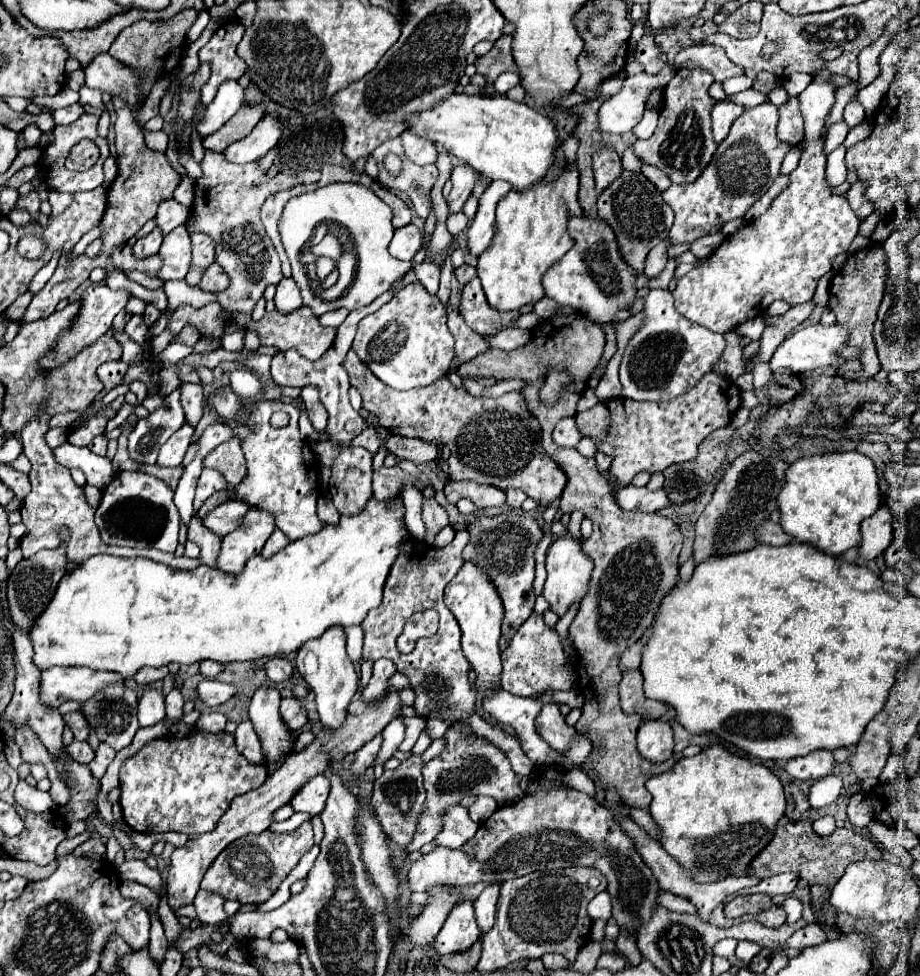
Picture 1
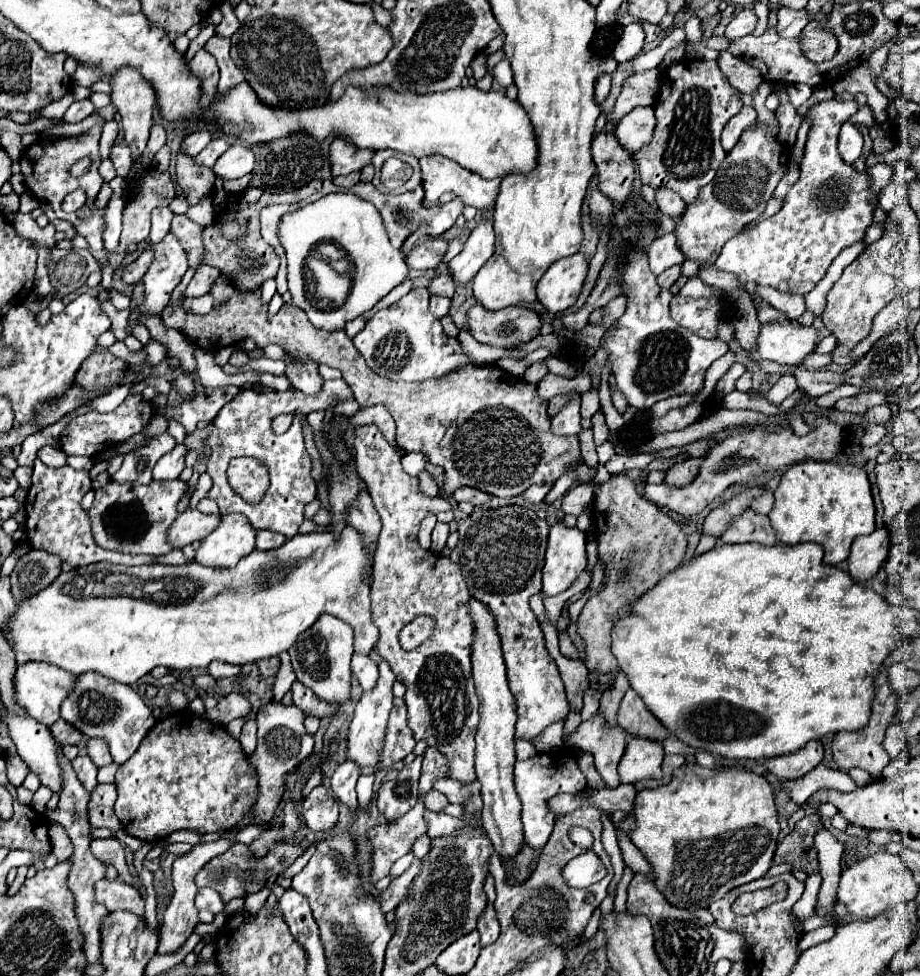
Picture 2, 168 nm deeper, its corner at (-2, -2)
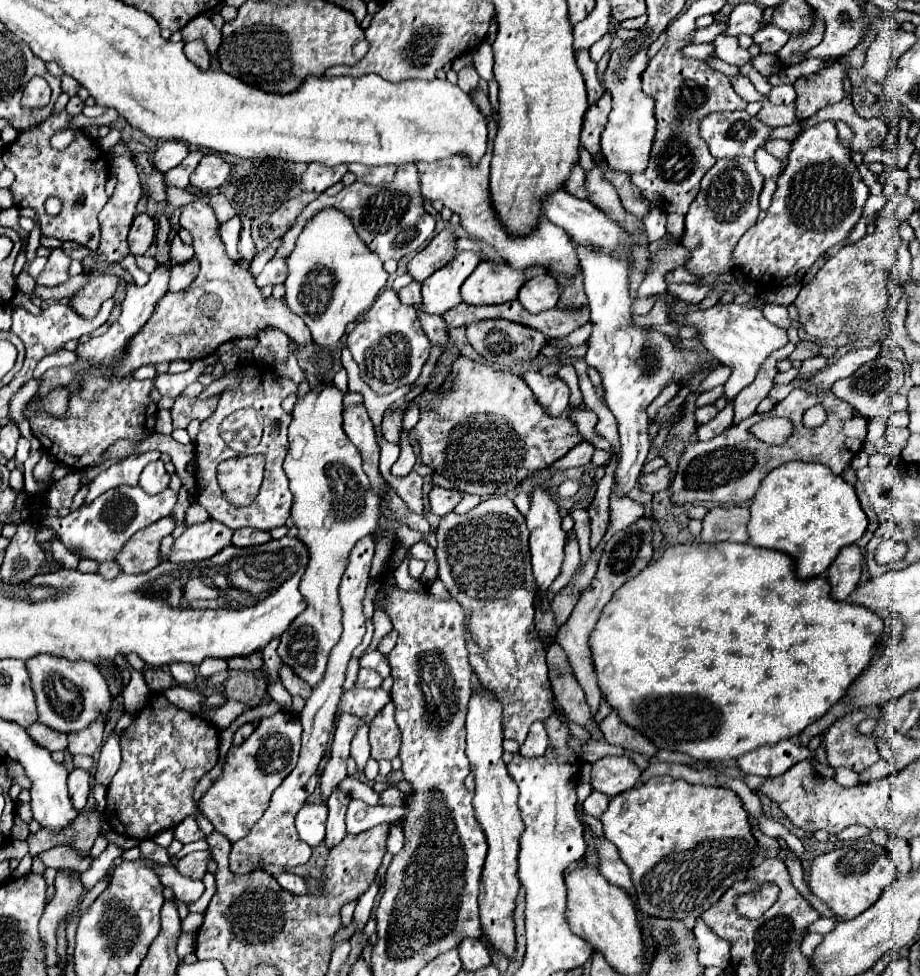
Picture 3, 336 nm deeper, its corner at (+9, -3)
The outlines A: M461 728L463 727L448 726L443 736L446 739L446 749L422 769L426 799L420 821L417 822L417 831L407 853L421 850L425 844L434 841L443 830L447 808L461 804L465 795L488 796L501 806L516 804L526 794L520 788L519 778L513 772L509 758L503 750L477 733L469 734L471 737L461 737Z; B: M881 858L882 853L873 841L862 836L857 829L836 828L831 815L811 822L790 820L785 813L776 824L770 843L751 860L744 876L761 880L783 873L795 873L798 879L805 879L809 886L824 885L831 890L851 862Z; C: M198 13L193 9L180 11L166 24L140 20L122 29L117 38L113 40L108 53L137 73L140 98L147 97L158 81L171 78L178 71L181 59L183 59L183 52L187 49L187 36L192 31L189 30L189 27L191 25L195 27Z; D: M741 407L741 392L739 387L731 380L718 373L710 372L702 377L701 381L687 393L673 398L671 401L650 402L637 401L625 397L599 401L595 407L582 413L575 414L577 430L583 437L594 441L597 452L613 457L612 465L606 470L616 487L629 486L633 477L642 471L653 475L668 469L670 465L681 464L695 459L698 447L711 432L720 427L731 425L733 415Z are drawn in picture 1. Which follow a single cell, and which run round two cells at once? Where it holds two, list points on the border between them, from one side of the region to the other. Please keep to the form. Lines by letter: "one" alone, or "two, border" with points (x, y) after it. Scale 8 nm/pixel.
A: one
B: two, border (812, 822), (812, 829), (822, 835), (828, 835), (835, 827)
C: one
D: one

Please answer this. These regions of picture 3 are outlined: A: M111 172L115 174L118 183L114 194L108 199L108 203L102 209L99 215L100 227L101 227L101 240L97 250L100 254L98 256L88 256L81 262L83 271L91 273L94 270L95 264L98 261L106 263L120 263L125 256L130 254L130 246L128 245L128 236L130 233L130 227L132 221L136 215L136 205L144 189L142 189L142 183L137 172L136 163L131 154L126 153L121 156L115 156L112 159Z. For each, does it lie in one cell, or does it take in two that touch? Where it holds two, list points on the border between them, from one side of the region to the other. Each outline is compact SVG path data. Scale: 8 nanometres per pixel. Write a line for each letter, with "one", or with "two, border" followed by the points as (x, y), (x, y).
A: one

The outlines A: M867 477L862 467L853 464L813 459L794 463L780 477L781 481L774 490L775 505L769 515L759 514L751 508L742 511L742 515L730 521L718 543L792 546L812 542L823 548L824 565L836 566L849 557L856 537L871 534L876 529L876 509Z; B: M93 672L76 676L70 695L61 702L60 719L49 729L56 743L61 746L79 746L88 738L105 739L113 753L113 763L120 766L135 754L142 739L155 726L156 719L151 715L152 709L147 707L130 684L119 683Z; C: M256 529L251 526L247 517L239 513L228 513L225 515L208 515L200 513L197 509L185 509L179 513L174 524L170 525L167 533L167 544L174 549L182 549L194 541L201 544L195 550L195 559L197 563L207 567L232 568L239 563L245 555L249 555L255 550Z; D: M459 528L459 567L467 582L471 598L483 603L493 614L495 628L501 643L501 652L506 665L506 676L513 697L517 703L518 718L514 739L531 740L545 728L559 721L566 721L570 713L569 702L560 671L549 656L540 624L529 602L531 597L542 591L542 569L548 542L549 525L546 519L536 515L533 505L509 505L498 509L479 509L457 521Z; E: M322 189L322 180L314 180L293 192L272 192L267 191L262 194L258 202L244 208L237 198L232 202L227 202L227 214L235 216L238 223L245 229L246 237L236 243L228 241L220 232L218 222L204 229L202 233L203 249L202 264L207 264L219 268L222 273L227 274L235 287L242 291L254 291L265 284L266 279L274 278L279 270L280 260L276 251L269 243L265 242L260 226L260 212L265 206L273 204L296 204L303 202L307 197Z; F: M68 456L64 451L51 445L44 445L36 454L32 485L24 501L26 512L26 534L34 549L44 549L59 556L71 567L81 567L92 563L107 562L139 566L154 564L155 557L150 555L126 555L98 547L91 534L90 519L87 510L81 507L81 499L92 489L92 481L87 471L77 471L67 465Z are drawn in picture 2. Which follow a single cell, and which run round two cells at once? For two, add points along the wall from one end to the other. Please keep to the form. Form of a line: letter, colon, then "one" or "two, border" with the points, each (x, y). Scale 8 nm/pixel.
A: two, border (768, 515), (770, 527), (778, 543)
B: two, border (60, 719), (62, 718), (74, 726), (85, 738)
C: two, border (221, 515), (214, 529), (205, 537), (199, 539)
D: one
E: one
F: two, border (36, 458), (51, 467), (66, 464)

